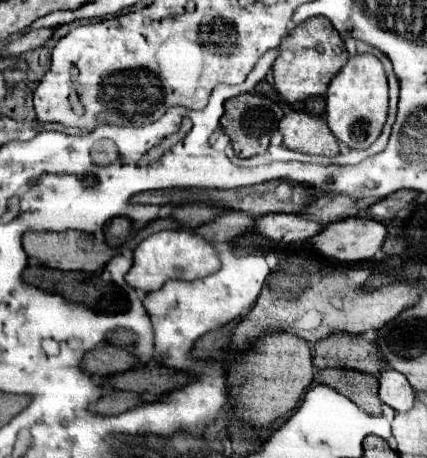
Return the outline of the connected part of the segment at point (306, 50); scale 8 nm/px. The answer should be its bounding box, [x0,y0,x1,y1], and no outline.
[273,17,349,103]

